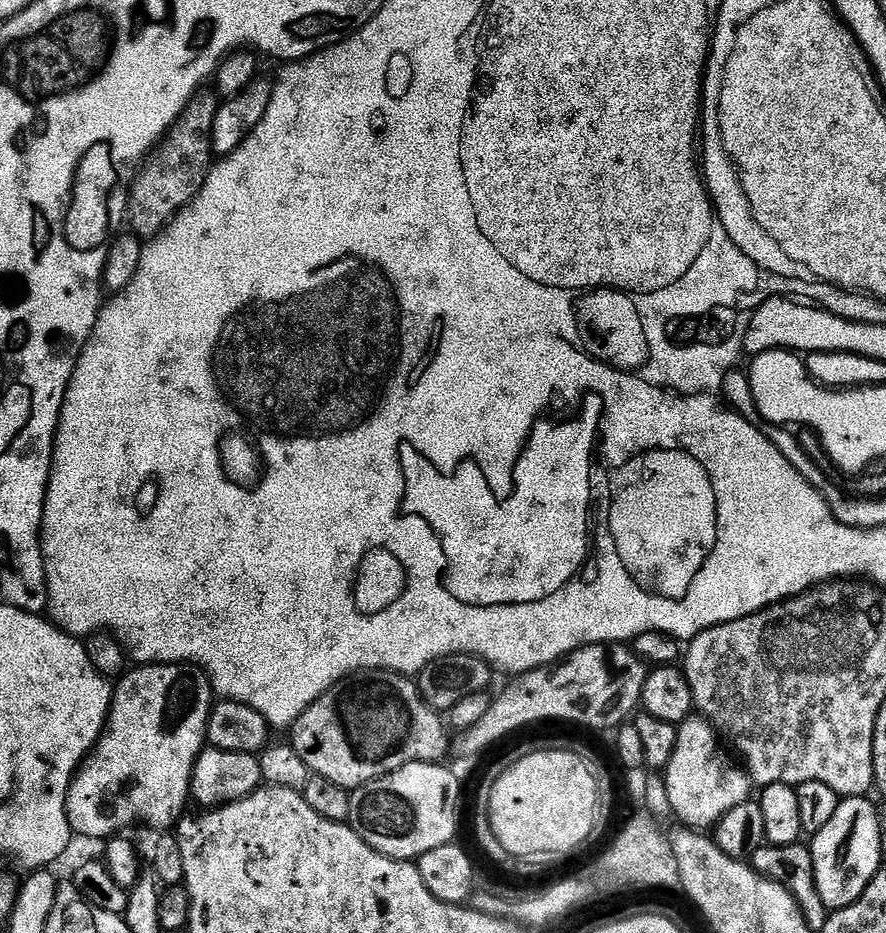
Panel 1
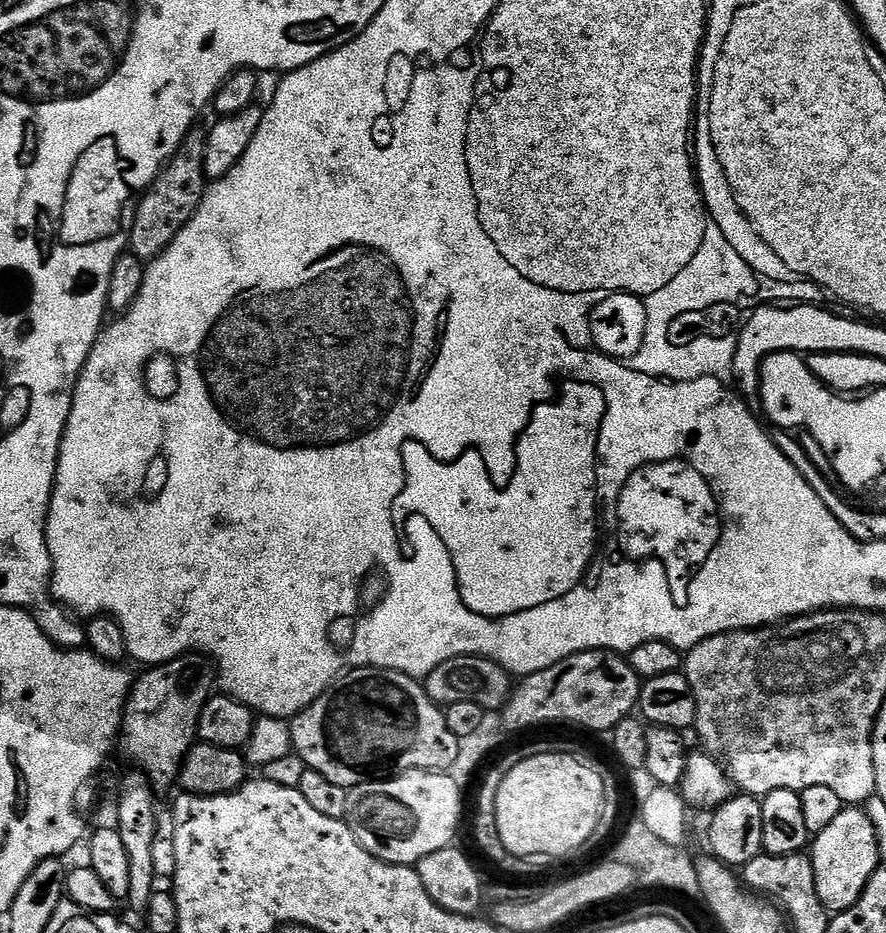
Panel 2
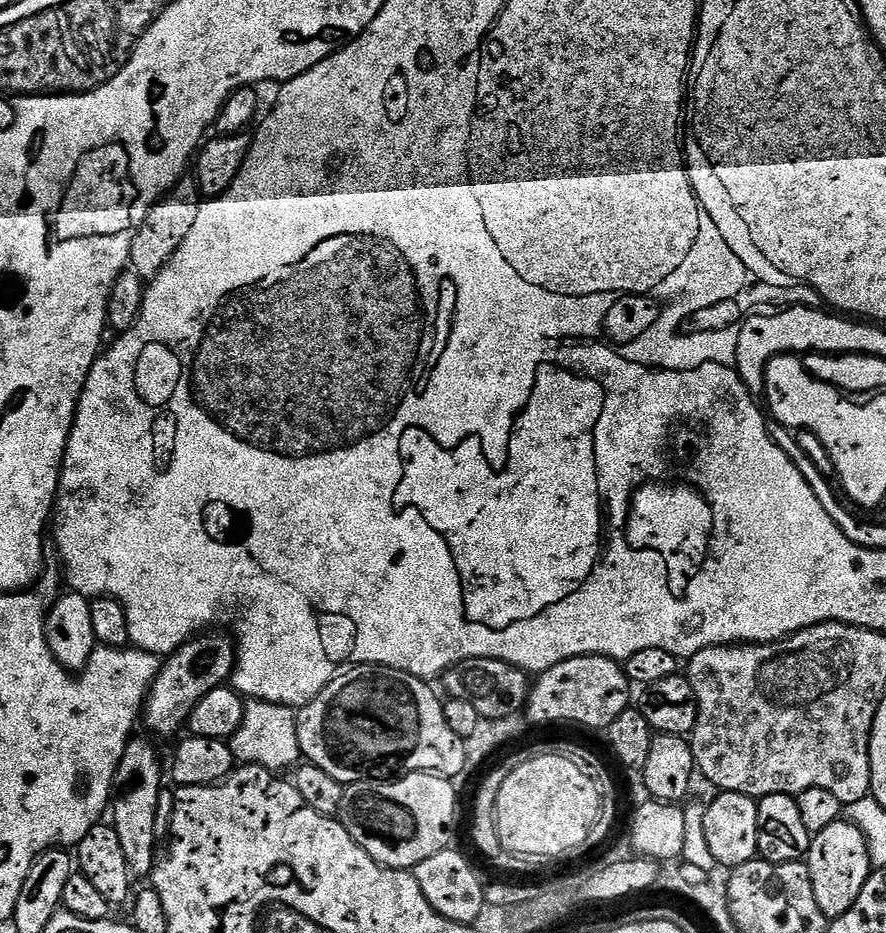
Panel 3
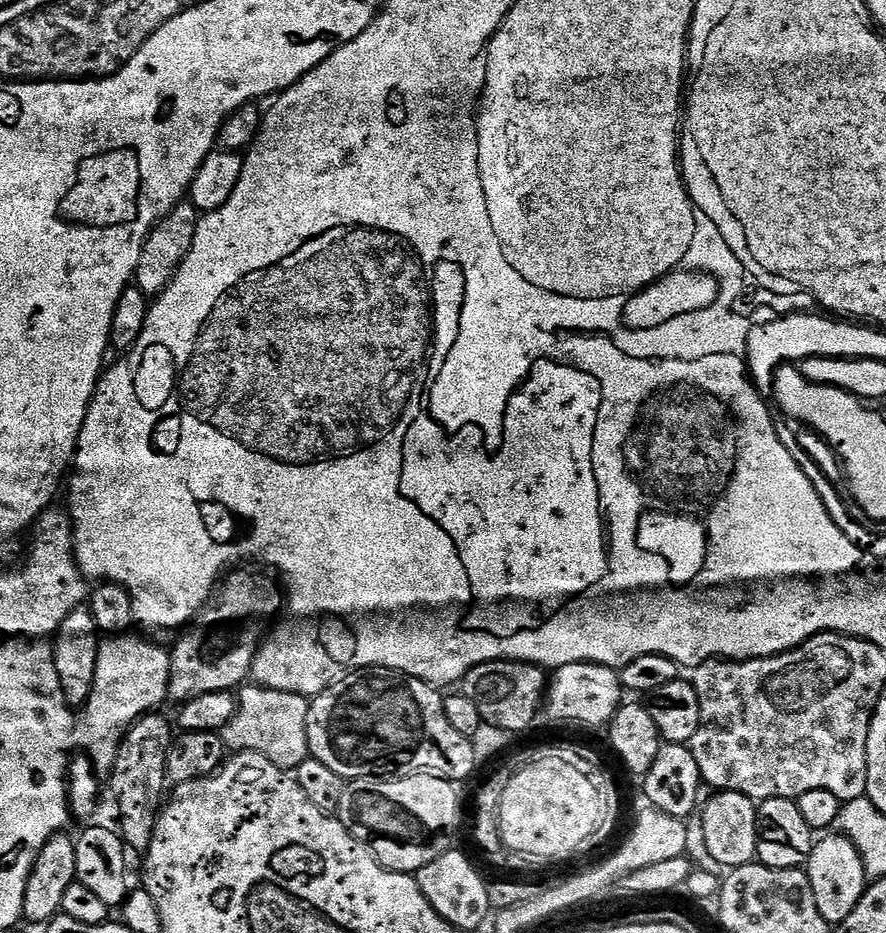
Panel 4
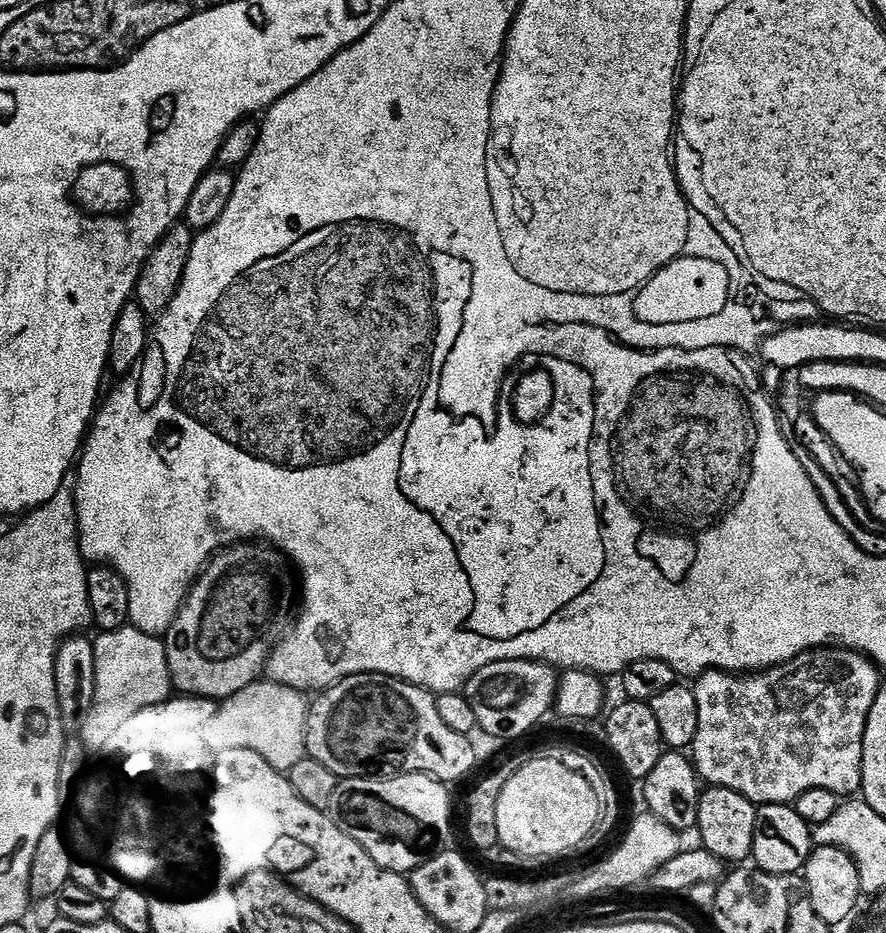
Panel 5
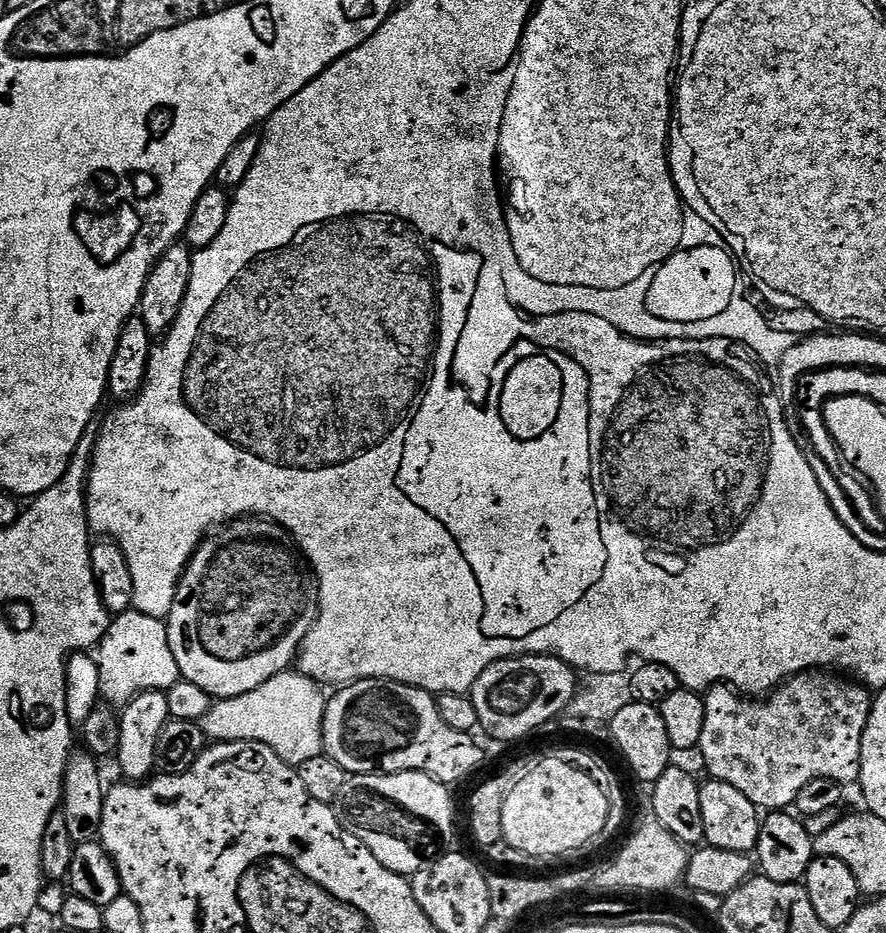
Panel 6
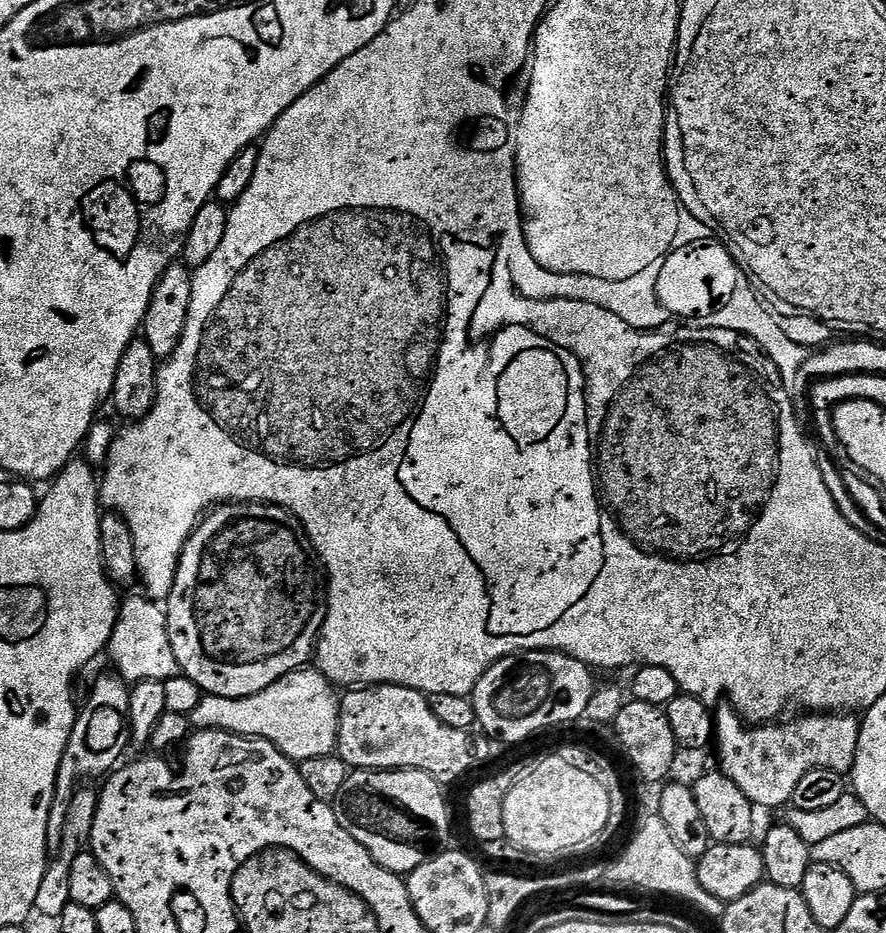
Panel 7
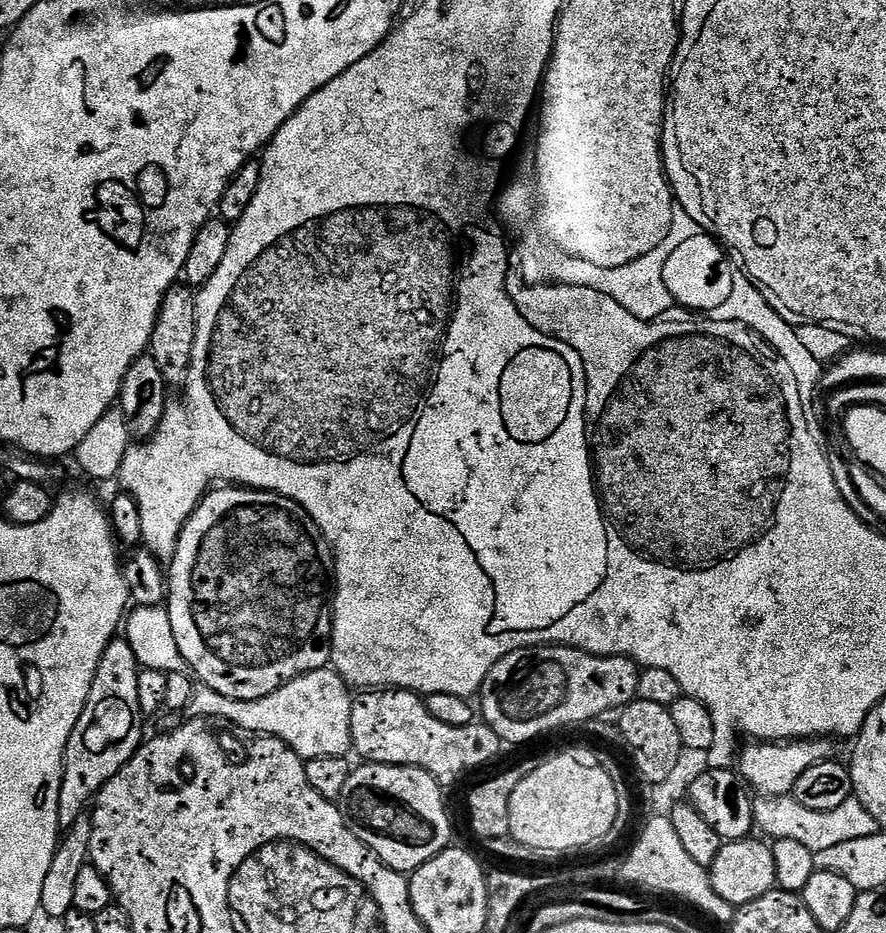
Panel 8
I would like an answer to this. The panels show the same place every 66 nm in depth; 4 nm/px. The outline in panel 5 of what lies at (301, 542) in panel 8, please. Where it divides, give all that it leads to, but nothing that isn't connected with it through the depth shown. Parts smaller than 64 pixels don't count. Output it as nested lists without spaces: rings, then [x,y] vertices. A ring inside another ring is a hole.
[[[241,542],[220,549],[196,577],[176,621],[167,630],[173,689],[189,696],[209,696],[217,702],[246,690],[261,679],[297,608],[298,576],[279,548],[267,542]]]

